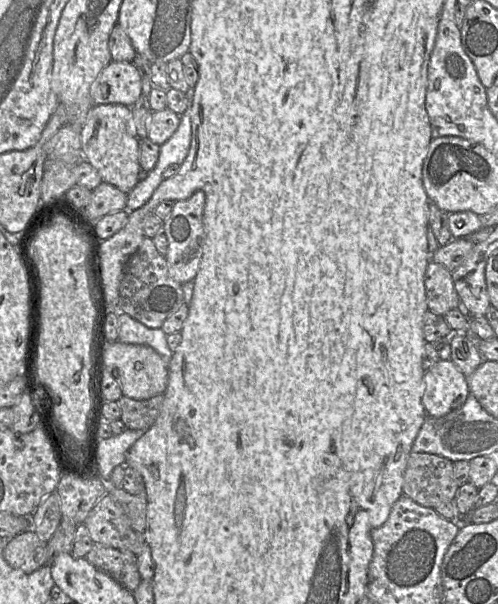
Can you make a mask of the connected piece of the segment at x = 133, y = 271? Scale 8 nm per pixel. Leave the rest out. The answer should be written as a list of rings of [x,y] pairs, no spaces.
[[[144,237],[124,267],[119,285],[118,310],[148,328],[161,328],[165,319],[183,303],[182,284],[171,277],[166,259],[159,254],[152,238]]]

